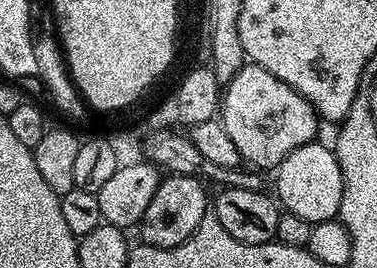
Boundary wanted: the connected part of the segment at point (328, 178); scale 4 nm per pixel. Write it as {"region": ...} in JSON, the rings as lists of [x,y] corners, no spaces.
{"region":[[[311,141],[292,149],[282,158],[276,168],[278,195],[276,199],[285,210],[304,217],[304,221],[315,224],[338,218],[344,181],[338,159],[329,146]]]}

